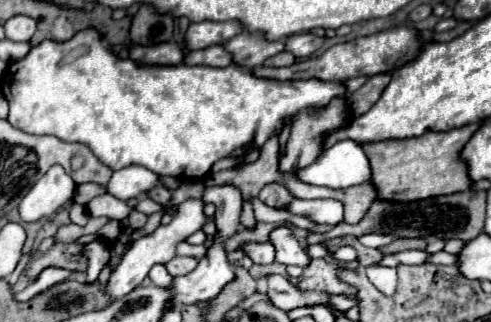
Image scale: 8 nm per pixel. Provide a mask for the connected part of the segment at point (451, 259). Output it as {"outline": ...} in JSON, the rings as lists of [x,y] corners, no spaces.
{"outline":[[[440,251],[440,253],[434,253],[426,259],[426,263],[432,263],[432,265],[456,265],[456,255],[450,255],[446,251]]]}

